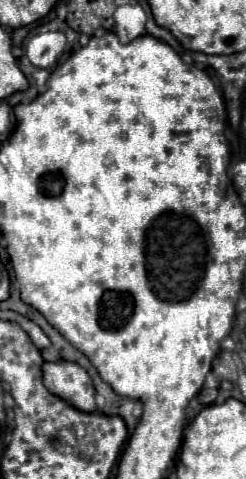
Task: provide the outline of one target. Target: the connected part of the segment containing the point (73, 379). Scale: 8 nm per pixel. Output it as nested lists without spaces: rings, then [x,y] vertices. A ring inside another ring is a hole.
[[[58,360],[58,362],[44,362],[42,364],[42,376],[46,388],[54,392],[56,396],[62,396],[64,400],[70,400],[78,410],[82,412],[94,412],[94,386],[90,376],[84,368],[80,368],[74,362]]]

